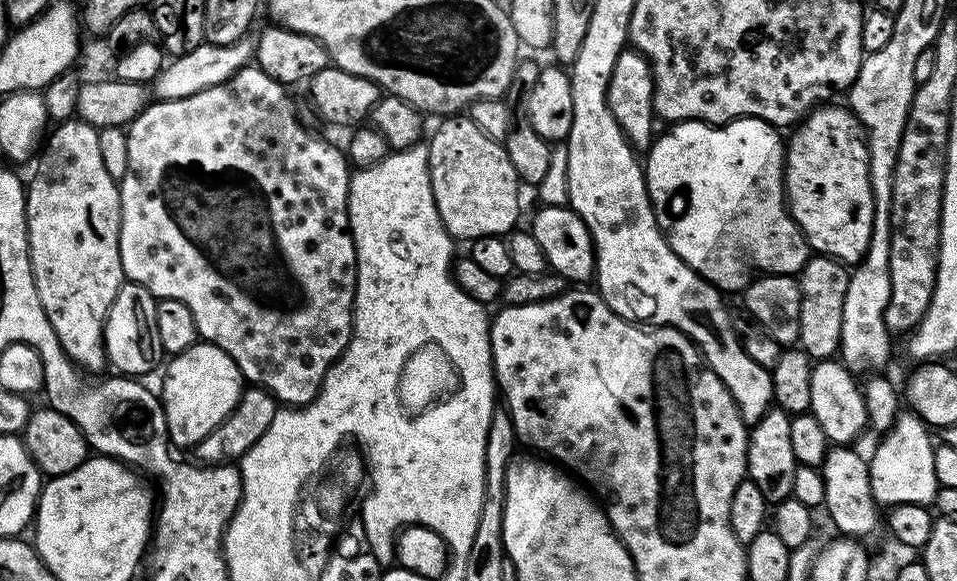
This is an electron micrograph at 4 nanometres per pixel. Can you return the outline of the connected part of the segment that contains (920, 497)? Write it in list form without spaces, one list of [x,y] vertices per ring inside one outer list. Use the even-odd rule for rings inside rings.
[[[901,414],[891,432],[883,433],[880,445],[873,450],[868,460],[868,473],[872,496],[877,505],[898,504],[931,505],[936,499],[938,485],[934,474],[936,448],[928,437],[929,425],[915,414]]]

